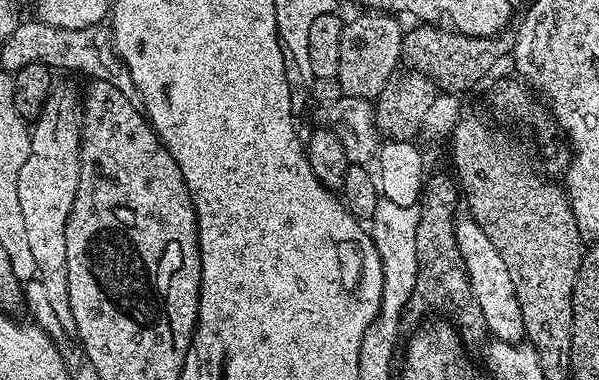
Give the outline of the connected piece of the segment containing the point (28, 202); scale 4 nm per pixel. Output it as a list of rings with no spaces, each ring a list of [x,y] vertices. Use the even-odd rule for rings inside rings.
[[[53,88],[44,110],[31,126],[30,155],[26,155],[22,171],[18,171],[18,204],[26,222],[26,240],[34,255],[38,282],[44,288],[44,301],[49,311],[66,331],[74,330],[66,275],[66,219],[78,191],[81,109],[78,93],[72,89]]]

